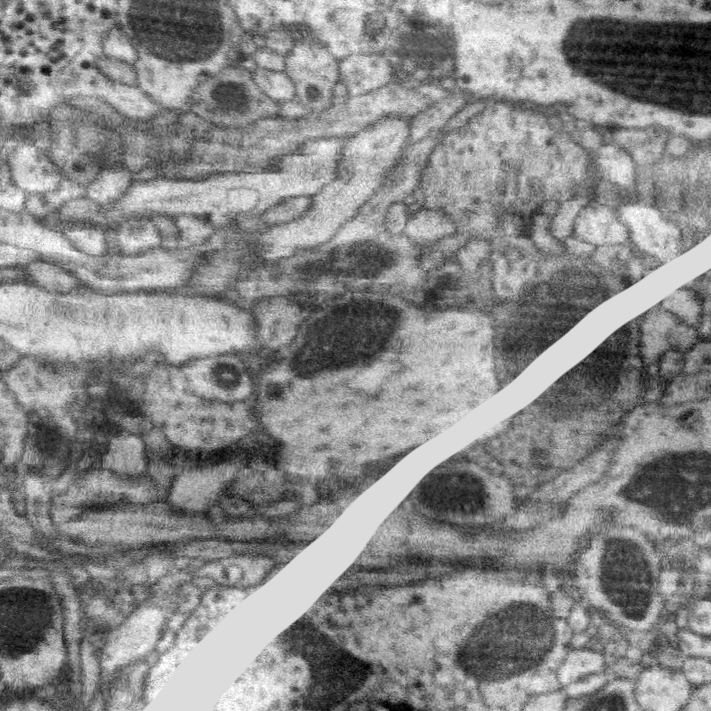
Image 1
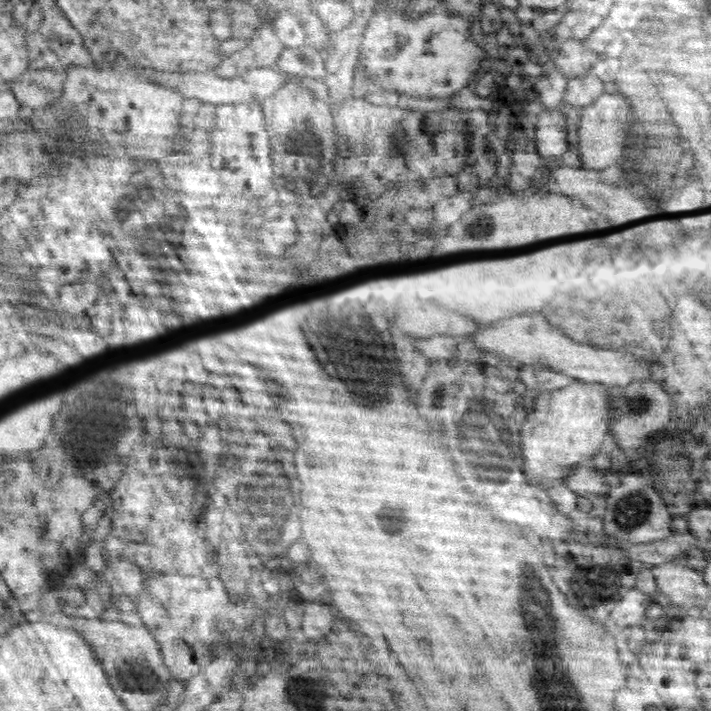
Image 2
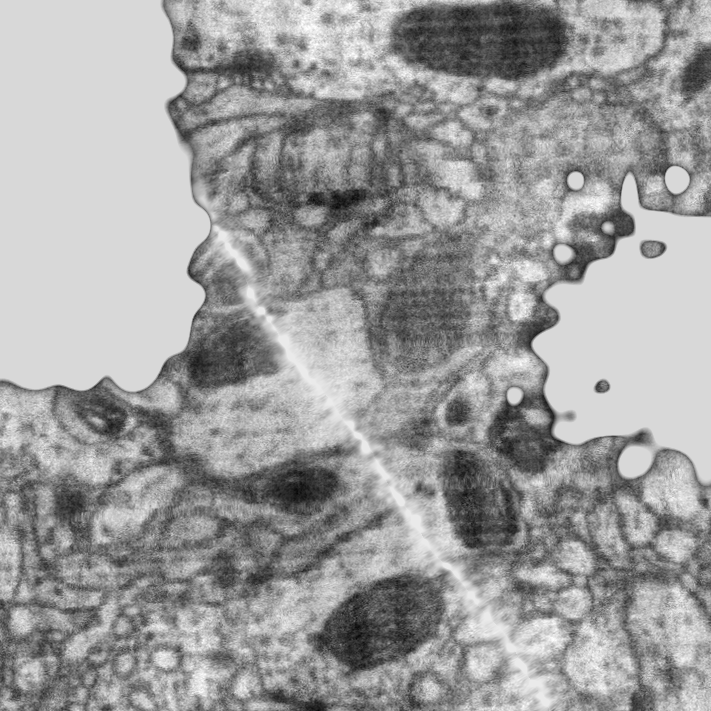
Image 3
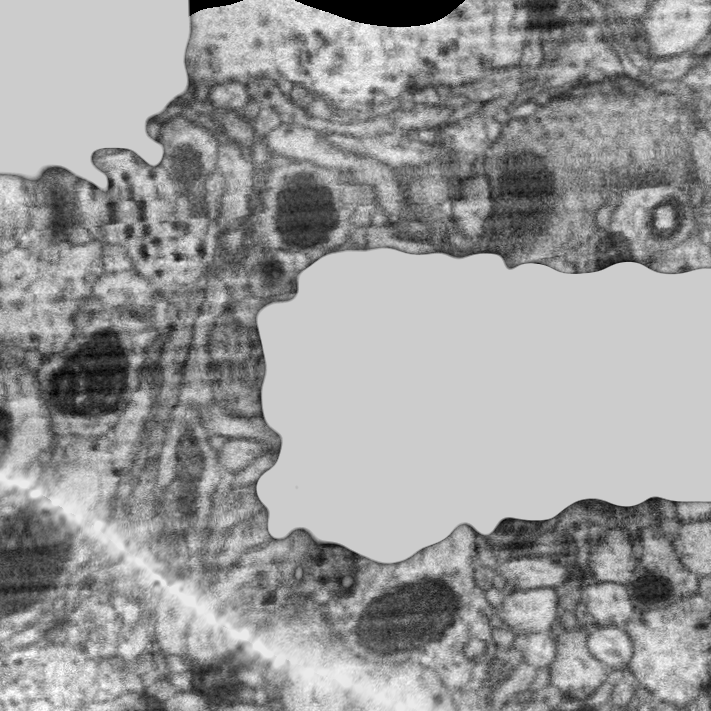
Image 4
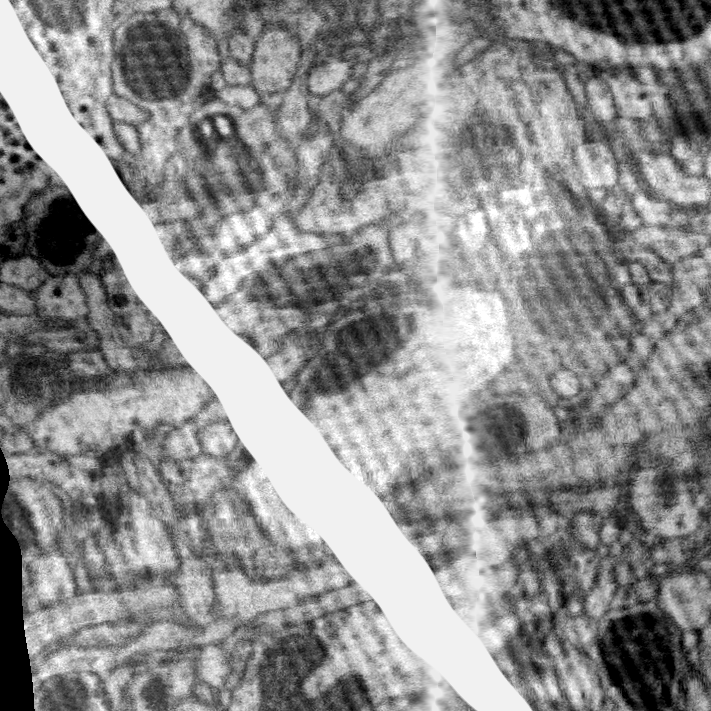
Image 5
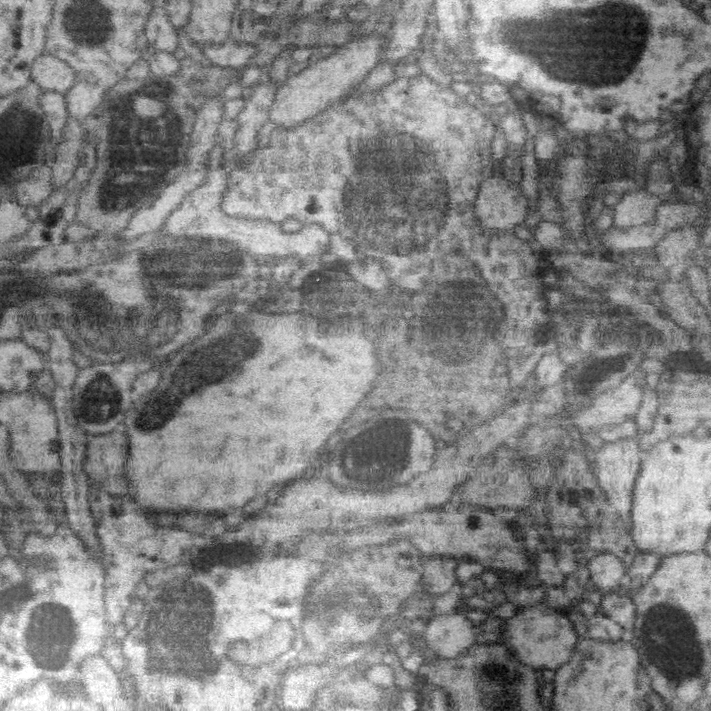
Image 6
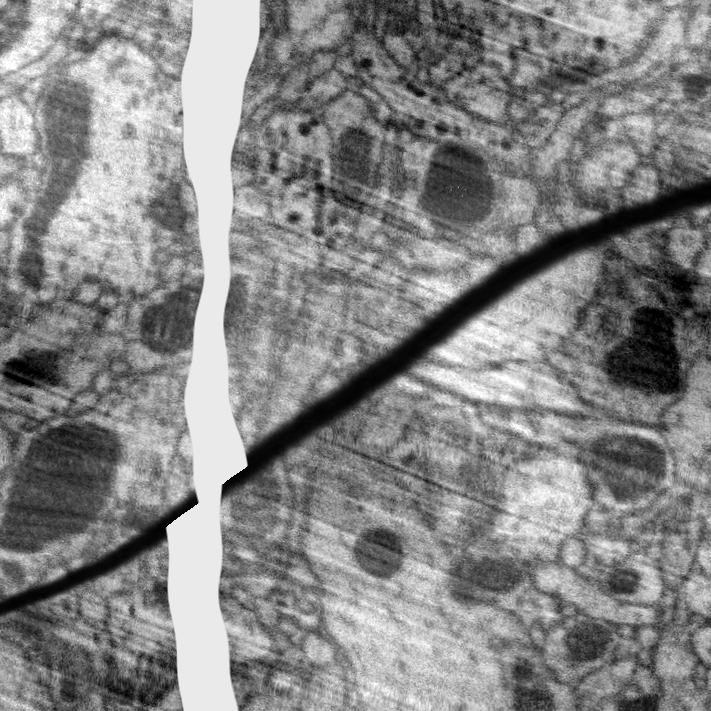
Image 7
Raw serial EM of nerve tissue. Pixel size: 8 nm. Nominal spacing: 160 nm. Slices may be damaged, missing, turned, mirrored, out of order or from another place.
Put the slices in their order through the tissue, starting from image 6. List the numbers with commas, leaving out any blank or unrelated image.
6, 5, 1, 3, 4, 7, 2

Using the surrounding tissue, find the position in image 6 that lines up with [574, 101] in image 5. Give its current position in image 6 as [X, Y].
[492, 134]

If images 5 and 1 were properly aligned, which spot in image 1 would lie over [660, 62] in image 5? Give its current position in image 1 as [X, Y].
[679, 136]

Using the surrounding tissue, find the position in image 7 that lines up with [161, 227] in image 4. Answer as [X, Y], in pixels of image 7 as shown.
[316, 189]

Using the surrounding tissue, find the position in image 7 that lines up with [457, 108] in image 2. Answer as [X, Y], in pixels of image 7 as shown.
[506, 146]

